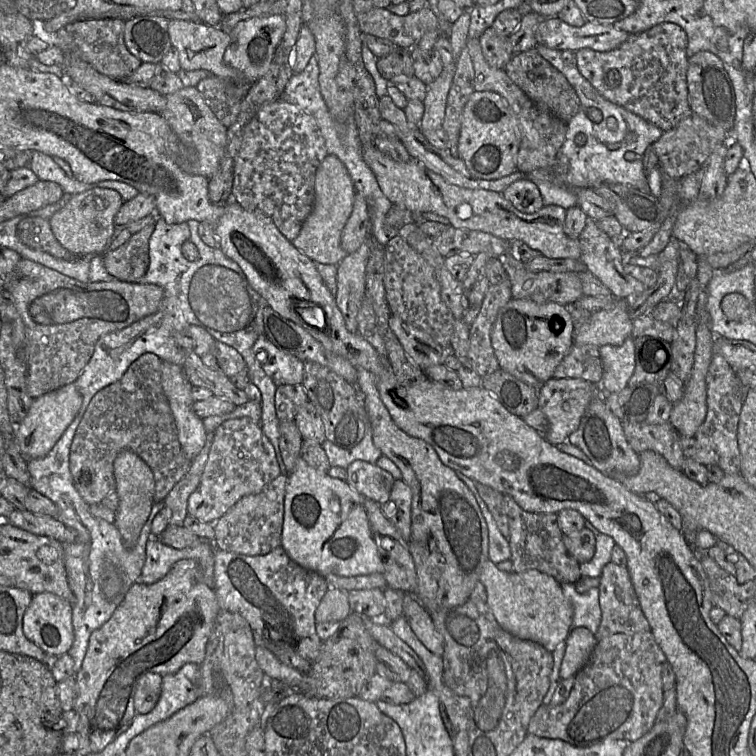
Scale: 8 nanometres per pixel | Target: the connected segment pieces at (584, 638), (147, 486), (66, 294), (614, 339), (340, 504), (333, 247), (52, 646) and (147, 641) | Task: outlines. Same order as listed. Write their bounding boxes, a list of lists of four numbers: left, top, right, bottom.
[[560,628,597,678],[113,450,154,549],[5,258,164,399],[574,298,633,346],[281,456,384,577],[292,154,356,265],[23,592,74,653],[73,559,219,753]]

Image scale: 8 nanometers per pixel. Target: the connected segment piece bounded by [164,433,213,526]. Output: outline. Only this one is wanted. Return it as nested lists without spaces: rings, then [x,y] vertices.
[[[208,433],[204,447],[191,461],[185,475],[175,484],[164,500],[164,508],[168,511],[170,525],[182,526],[188,515],[188,499],[199,485],[211,448],[212,437],[213,433]]]

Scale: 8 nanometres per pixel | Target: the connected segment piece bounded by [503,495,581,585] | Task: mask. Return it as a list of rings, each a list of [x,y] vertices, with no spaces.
[[[504,495],[504,509],[509,519],[509,544],[514,572],[536,569],[549,574],[561,585],[575,583],[581,577],[580,563],[570,555],[557,513],[534,513],[522,509],[510,496]]]

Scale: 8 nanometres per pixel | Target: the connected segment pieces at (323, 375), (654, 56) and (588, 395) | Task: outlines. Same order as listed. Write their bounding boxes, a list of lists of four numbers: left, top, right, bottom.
[[301,361,370,449],[576,22,691,131],[538,377,599,445]]

